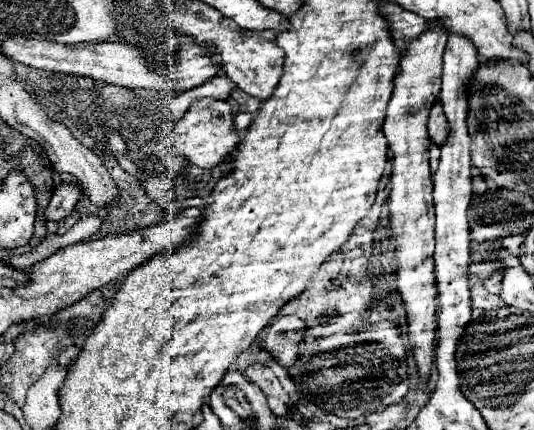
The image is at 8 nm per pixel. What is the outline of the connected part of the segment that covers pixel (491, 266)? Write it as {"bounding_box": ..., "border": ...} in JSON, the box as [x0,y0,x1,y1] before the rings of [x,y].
{"bounding_box":[469,260,501,280],"border":[[[483,260],[481,264],[471,264],[471,266],[469,266],[469,274],[479,276],[481,280],[489,278],[489,276],[491,276],[493,272],[497,272],[497,270],[501,270],[501,264],[497,264],[495,260]]]}

